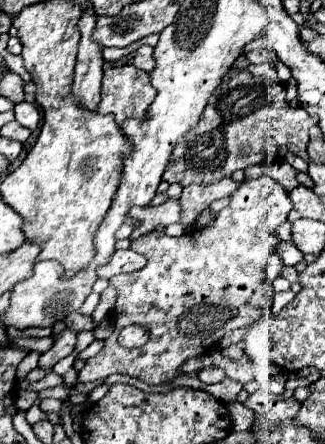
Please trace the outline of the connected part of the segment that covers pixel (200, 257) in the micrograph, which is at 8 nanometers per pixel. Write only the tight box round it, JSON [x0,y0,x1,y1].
[79,177,289,385]

